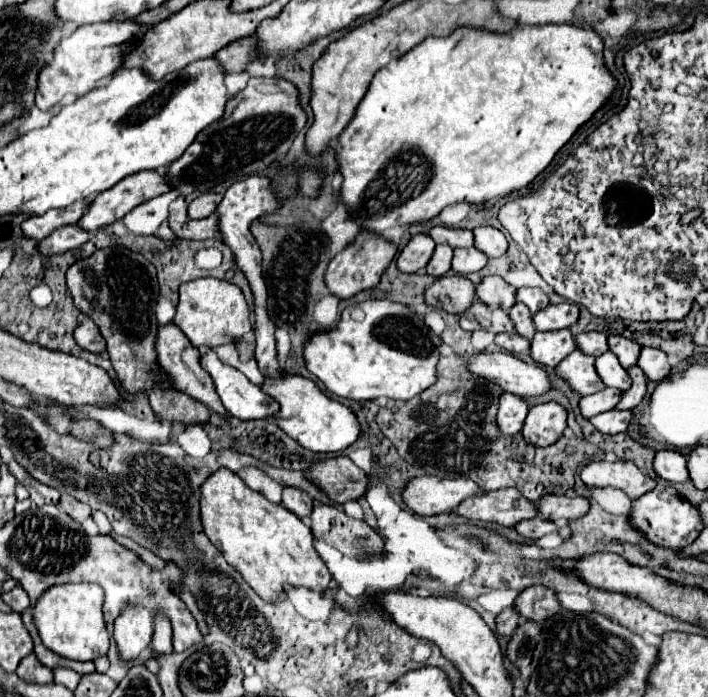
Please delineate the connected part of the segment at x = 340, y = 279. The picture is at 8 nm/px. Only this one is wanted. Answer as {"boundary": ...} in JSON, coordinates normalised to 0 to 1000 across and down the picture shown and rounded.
{"boundary":[[[508,330],[503,344],[466,373],[466,382],[460,387],[460,410],[477,428],[494,428],[511,416],[531,410],[540,390],[554,376],[559,359],[562,359],[562,353],[556,347],[548,347],[542,339],[520,336],[520,330]]]}

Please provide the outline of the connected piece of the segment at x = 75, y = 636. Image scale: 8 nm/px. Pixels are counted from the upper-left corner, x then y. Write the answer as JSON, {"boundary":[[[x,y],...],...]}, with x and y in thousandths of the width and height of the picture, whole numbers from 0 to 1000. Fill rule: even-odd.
{"boundary":[[[90,838],[90,841],[68,844],[59,852],[59,858],[51,864],[51,869],[45,872],[45,890],[48,890],[48,898],[54,901],[54,910],[62,921],[62,927],[71,930],[73,935],[85,938],[88,944],[113,947],[113,950],[136,947],[138,941],[150,941],[153,930],[155,930],[155,910],[153,910],[150,892],[144,887],[144,858],[147,858],[147,849],[136,838]]]}

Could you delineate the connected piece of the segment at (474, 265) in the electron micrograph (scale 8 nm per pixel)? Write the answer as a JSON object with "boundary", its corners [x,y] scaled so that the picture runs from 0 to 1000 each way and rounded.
{"boundary":[[[644,356],[641,359],[641,370],[638,370],[638,390],[644,393],[664,393],[664,390],[675,390],[686,382],[689,370],[672,359],[672,356]]]}

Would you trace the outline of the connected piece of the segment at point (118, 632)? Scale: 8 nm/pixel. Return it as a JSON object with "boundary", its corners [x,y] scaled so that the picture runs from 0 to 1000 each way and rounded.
{"boundary":[[[178,869],[178,875],[169,878],[169,887],[164,887],[161,918],[175,947],[192,947],[215,921],[215,910],[218,887],[209,875],[201,875],[201,869]]]}

